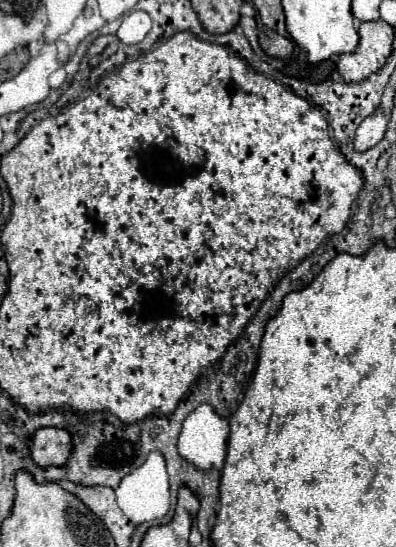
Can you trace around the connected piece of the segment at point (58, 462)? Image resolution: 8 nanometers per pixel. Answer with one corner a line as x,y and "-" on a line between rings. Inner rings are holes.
40,428
32,436
30,454
36,466
64,466
72,452
72,436
64,428

